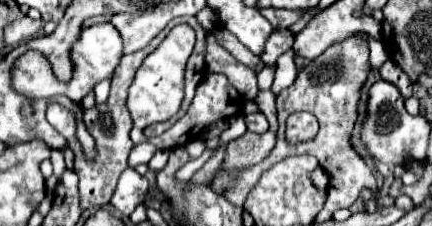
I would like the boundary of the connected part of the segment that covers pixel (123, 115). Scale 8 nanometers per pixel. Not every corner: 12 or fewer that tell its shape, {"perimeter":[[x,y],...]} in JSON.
{"perimeter":[[174,19],[150,45],[124,55],[106,103],[84,111],[96,159],[74,165],[82,209],[110,203],[128,167],[128,87]]}

